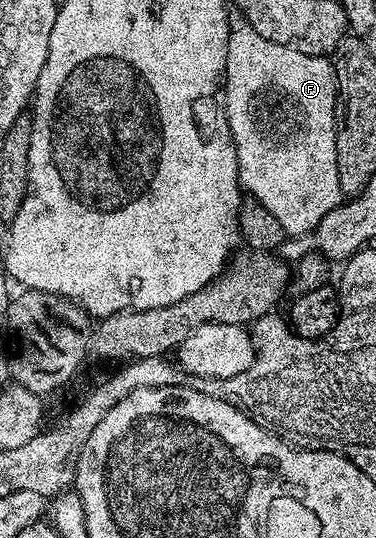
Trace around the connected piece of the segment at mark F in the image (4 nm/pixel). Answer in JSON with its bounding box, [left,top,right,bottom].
[223,24,343,235]

